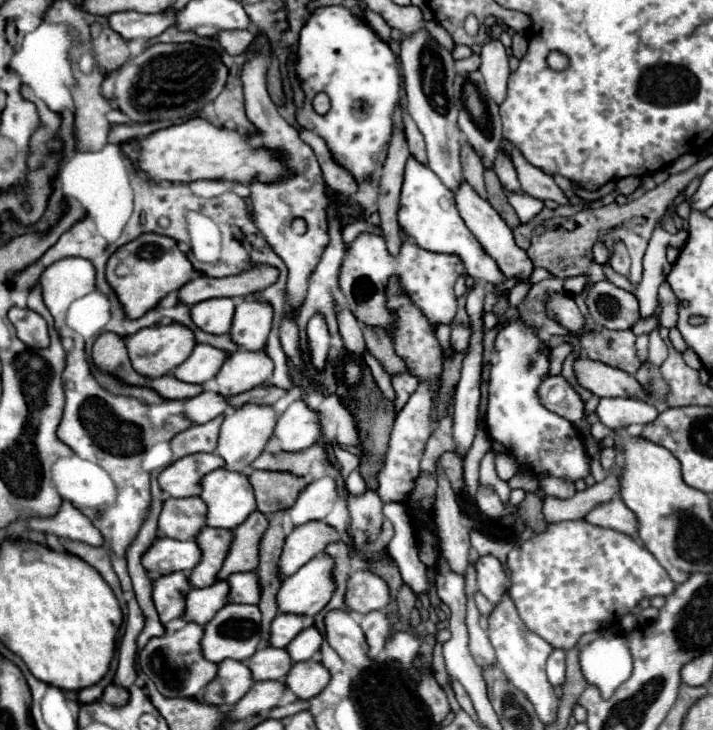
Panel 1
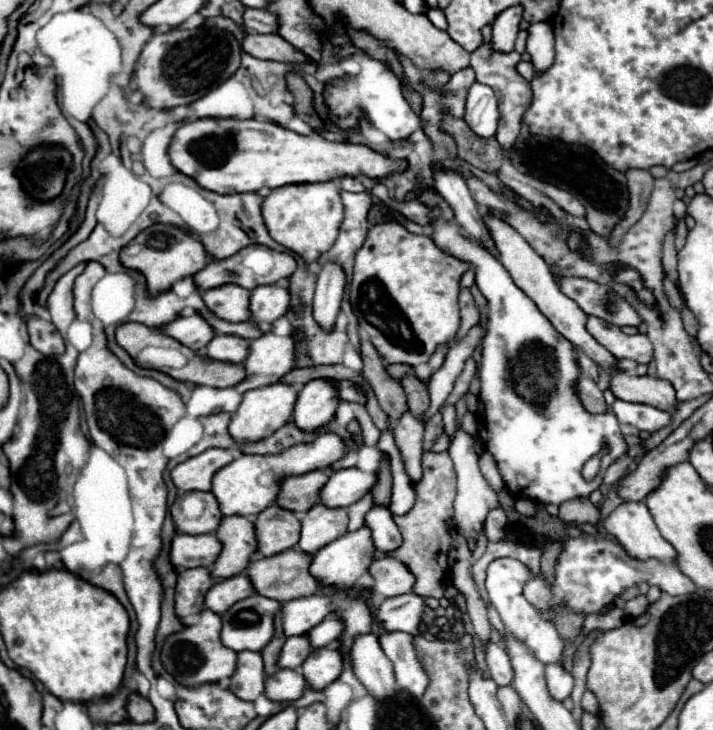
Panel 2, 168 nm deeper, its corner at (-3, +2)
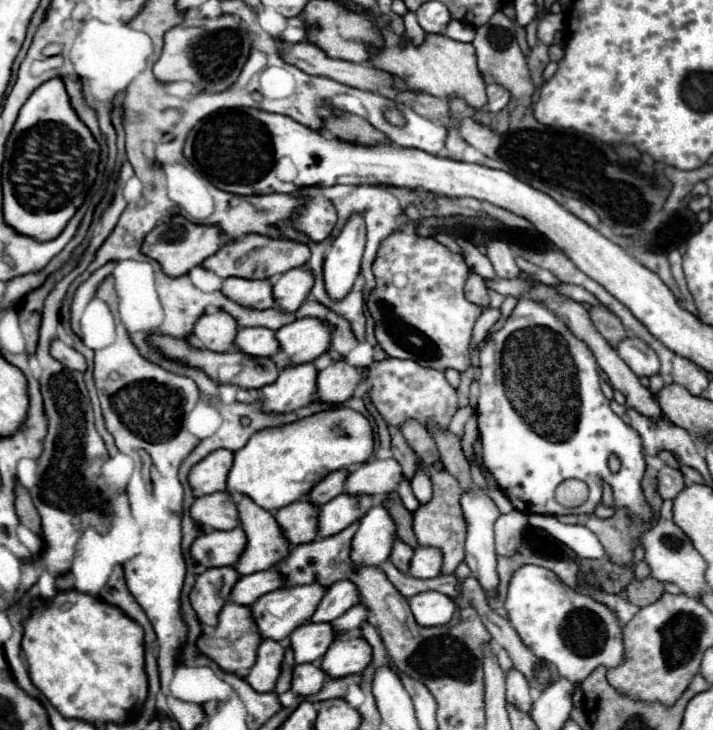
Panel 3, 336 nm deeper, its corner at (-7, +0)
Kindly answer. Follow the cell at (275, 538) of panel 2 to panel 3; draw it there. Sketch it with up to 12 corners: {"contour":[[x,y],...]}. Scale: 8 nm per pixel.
{"contour":[[307,499],[275,513],[293,545],[317,537],[319,507]]}

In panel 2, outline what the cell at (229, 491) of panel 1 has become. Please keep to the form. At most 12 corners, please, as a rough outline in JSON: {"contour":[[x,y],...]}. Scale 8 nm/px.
{"contour":[[333,435],[279,455],[241,455],[213,477],[221,515],[255,517],[287,475],[343,457]]}

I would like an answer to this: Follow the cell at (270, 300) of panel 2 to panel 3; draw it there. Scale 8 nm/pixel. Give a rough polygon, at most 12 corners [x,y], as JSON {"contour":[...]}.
{"contour":[[305,267],[289,269],[273,283],[281,311],[297,311],[315,279]]}

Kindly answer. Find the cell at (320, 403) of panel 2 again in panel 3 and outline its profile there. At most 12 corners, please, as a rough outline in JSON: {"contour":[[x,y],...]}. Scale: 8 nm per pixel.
{"contour":[[343,357],[319,371],[317,399],[347,401],[365,379]]}

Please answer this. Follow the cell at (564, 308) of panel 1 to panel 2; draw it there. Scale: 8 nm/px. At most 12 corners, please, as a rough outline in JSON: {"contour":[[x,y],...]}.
{"contour":[[597,317],[587,331],[617,359],[649,363],[647,335],[629,337]]}

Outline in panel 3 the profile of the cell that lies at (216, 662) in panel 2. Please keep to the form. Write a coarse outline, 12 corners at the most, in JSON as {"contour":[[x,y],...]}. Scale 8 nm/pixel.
{"contour":[[227,601],[197,641],[223,671],[253,667],[263,637],[251,607]]}

